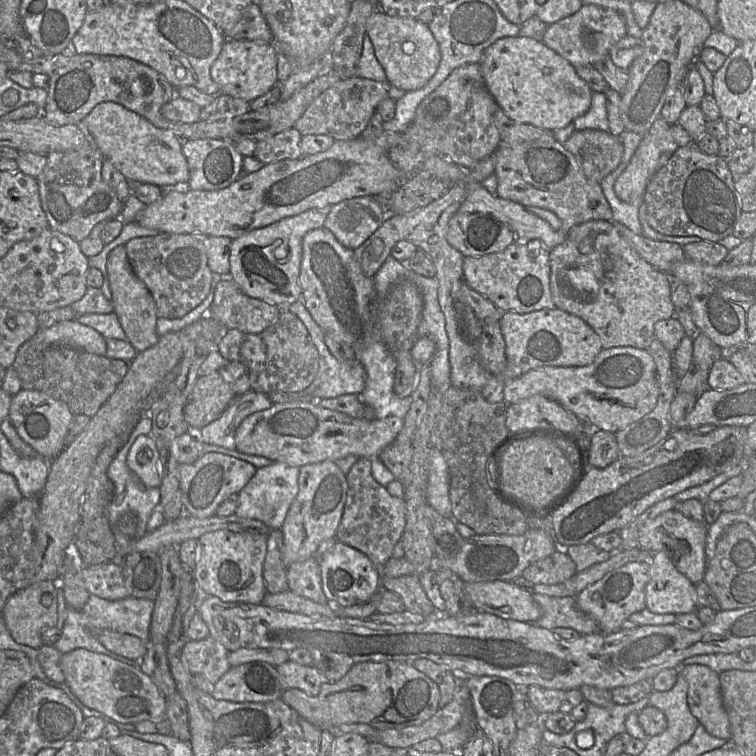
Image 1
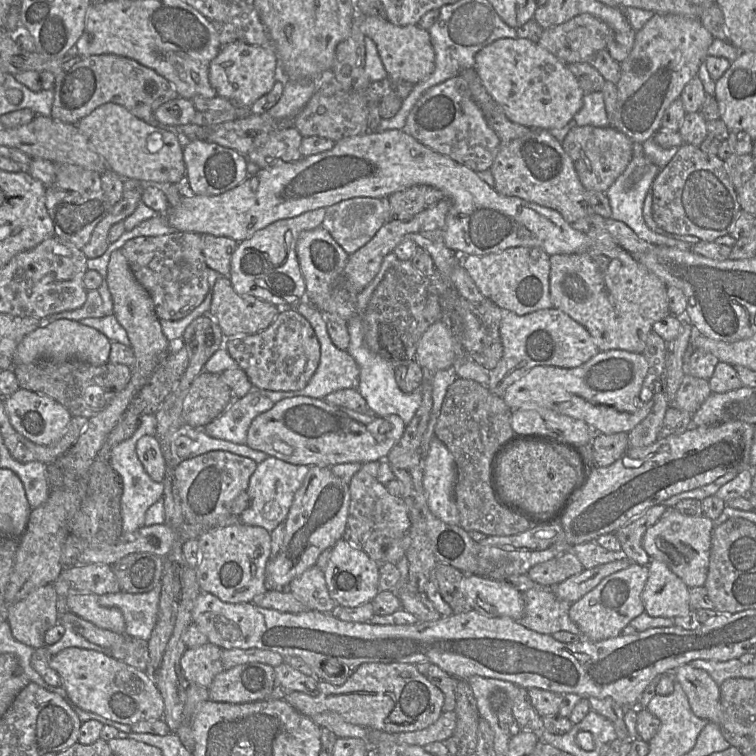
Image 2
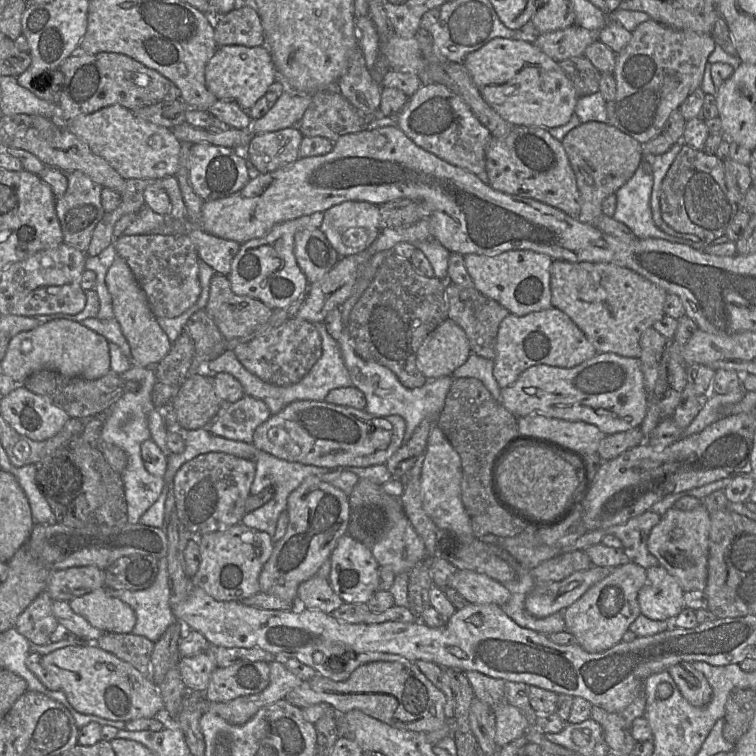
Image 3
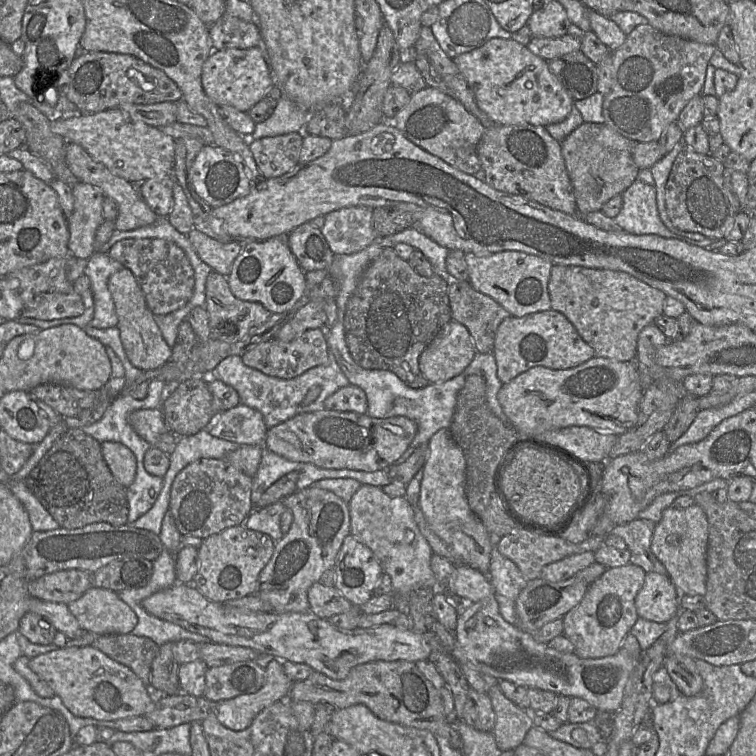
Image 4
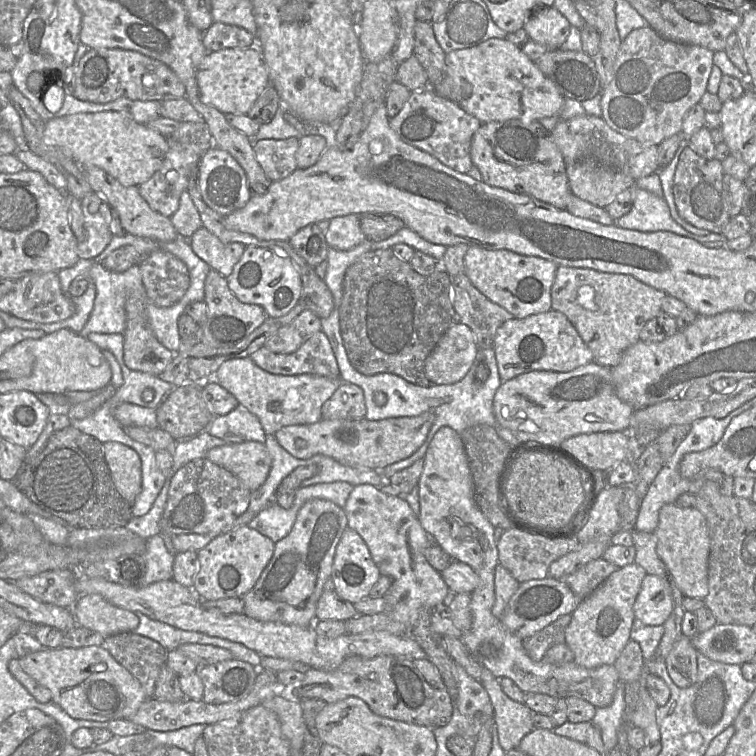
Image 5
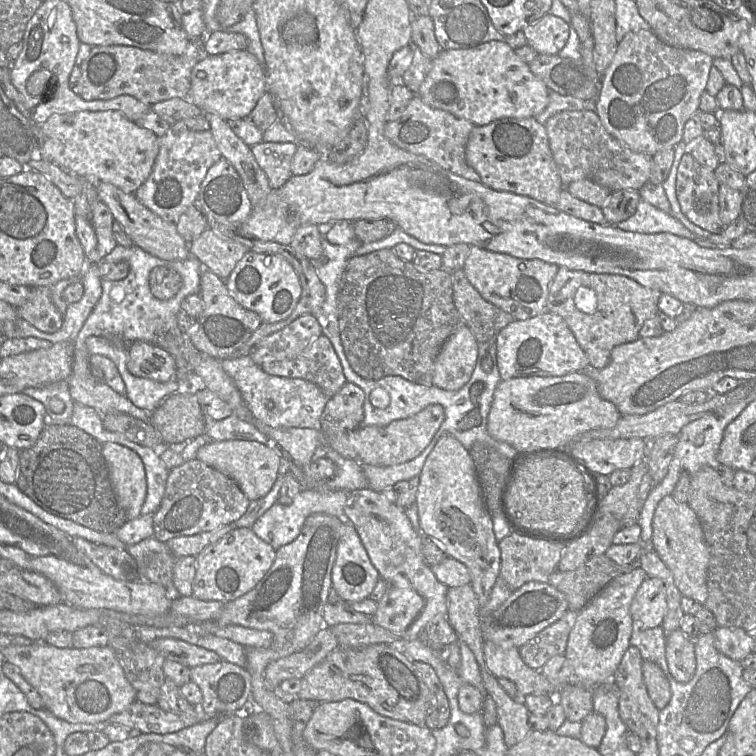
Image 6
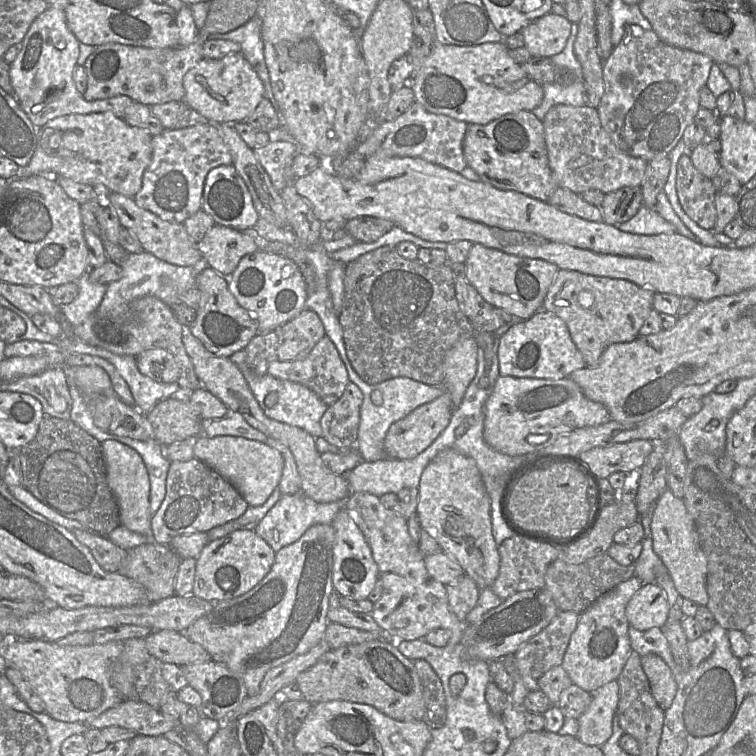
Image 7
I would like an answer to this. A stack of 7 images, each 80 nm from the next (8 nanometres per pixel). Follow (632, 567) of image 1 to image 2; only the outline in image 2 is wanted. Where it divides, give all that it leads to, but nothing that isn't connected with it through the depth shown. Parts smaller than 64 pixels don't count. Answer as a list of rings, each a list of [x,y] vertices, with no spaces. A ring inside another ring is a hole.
[[[631,564],[605,577],[594,589],[572,603],[569,617],[579,627],[583,638],[602,641],[617,637],[631,620],[645,611],[641,594],[648,579],[648,571],[648,566]]]

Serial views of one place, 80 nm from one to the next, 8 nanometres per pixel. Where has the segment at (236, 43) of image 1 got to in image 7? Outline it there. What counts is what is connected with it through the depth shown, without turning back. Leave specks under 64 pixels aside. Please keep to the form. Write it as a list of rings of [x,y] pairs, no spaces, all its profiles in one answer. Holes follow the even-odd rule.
[[[241,52],[219,59],[203,57],[183,77],[184,103],[215,125],[245,121],[265,97],[265,87]]]

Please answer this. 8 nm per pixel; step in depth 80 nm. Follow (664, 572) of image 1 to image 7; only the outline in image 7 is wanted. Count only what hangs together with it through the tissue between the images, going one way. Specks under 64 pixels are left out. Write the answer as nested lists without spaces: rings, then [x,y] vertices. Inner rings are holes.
[[[657,583],[645,584],[634,594],[626,606],[629,626],[639,631],[662,628],[667,623],[668,602]]]

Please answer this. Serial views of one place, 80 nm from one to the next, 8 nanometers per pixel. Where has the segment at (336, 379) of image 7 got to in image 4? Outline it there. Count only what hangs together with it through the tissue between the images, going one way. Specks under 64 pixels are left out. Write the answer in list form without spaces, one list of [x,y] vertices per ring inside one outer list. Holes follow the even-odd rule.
[[[315,328],[305,331],[296,339],[283,342],[275,337],[261,342],[241,356],[243,363],[268,376],[282,379],[295,378],[307,370],[324,365],[328,361],[329,347],[324,328]]]

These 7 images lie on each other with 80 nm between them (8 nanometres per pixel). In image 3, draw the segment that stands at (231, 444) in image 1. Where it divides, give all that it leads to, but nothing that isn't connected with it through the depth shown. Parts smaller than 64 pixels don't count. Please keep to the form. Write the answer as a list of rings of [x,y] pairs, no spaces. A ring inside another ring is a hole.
[[[244,395],[232,404],[223,404],[223,409],[208,426],[208,430],[226,439],[251,444],[256,428],[271,416],[262,400]]]

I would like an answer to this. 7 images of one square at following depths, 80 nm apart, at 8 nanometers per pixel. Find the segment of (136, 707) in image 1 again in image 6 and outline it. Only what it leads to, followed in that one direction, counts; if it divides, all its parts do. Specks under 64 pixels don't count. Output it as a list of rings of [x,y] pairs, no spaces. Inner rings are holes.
[[[33,642],[25,646],[5,645],[2,654],[6,662],[15,665],[39,693],[44,708],[67,722],[105,724],[112,715],[136,701],[136,692],[109,646],[56,648],[43,642]]]

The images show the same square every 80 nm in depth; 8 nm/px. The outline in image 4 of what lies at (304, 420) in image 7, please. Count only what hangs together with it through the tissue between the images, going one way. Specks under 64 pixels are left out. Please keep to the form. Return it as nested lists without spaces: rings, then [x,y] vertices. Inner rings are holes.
[[[330,350],[328,361],[324,365],[311,368],[292,379],[268,376],[246,366],[238,355],[228,356],[223,359],[217,367],[211,371],[210,377],[212,379],[219,379],[233,387],[239,394],[240,403],[256,409],[262,414],[267,428],[274,427],[300,413],[325,409],[325,399],[338,389],[350,384]],[[315,385],[319,385],[322,388],[319,396],[314,401],[305,403],[308,390]]]

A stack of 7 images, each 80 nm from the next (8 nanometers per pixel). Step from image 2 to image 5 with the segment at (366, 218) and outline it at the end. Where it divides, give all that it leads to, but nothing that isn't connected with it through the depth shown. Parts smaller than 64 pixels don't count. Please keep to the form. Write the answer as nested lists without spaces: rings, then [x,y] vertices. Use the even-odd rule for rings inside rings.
[[[356,214],[331,218],[324,236],[329,247],[340,251],[349,250],[366,240],[360,227],[360,215]]]

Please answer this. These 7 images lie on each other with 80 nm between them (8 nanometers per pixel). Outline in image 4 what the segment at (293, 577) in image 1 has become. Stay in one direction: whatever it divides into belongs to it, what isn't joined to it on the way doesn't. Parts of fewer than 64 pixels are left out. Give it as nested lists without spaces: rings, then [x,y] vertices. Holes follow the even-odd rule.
[[[321,581],[313,583],[307,592],[309,611],[321,618],[348,611],[352,603],[334,586],[326,586]]]

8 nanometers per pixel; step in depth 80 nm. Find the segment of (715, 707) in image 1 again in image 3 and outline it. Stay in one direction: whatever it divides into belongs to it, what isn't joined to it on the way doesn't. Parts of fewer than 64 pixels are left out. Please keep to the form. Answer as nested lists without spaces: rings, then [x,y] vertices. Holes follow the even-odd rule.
[[[680,662],[668,668],[684,698],[695,707],[702,707],[712,698],[712,689],[703,673],[690,662]]]

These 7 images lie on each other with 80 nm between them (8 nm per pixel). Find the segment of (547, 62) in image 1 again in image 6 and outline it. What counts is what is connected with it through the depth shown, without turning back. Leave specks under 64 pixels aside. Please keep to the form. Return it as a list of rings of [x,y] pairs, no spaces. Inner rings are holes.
[[[492,40],[472,48],[441,50],[432,59],[430,70],[417,94],[422,101],[437,109],[445,110],[463,118],[475,126],[489,124],[501,118],[536,117],[549,102],[549,88],[530,70],[505,41]]]

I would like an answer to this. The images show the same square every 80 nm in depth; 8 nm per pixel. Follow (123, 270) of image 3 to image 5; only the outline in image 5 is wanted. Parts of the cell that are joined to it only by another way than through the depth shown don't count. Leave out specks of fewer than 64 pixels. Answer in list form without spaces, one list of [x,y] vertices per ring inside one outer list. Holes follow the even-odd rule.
[[[129,291],[125,302],[126,328],[124,330],[124,361],[126,366],[159,376],[172,362],[175,353],[163,346],[153,334],[147,319],[146,301],[139,291]]]

